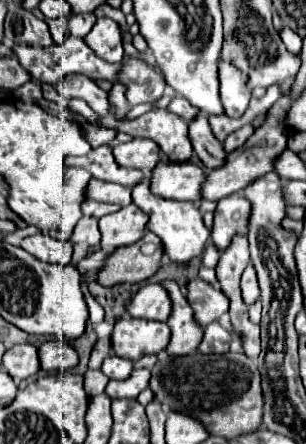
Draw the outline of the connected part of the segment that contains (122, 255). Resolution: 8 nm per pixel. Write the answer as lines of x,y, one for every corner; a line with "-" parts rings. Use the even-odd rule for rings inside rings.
148,233
142,241
116,249
106,259
106,263
100,271
100,277
98,277
100,283
104,287
112,287
116,283
130,283
132,285
132,283
140,283
140,281
150,279
160,267
162,251
148,257
140,251
140,247
144,243
160,243
160,239
154,233

